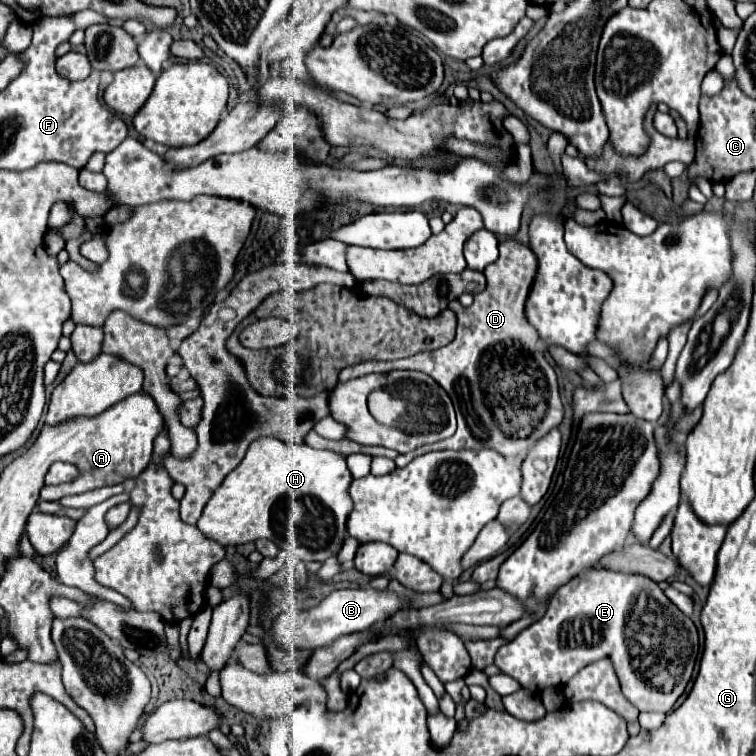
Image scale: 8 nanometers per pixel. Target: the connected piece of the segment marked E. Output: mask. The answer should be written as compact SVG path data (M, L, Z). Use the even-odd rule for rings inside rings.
M595 569L595 571L583 571L577 577L573 577L569 583L559 587L549 601L547 613L539 621L523 629L513 641L499 647L495 655L495 665L499 667L499 671L517 679L521 687L533 693L541 693L549 687L565 685L585 665L597 659L609 657L621 681L623 695L639 711L667 713L667 711L673 711L675 701L683 695L687 683L691 681L697 655L699 655L697 627L681 611L677 615L677 607L663 595L657 583L641 575L629 577L629 575L621 575L621 573L613 573L605 569ZM661 607L667 609L667 621L671 623L659 625L657 619L665 619L659 613Z

